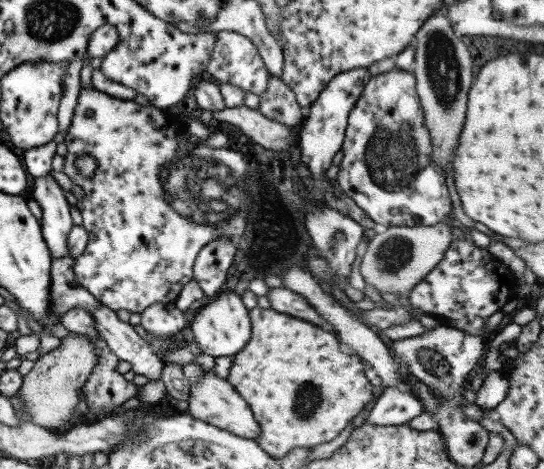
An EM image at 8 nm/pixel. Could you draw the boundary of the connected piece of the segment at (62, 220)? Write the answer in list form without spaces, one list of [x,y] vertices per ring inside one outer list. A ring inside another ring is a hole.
[[[50,174],[35,178],[31,190],[33,201],[41,210],[39,225],[51,258],[66,257],[66,239],[73,225],[64,190]]]

